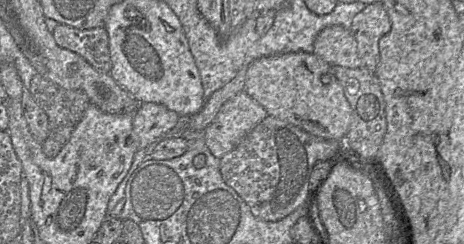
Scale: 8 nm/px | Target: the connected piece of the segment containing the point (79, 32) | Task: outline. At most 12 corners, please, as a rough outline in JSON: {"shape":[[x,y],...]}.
{"shape":[[58,24],[56,43],[109,74],[105,26],[77,29]]}

